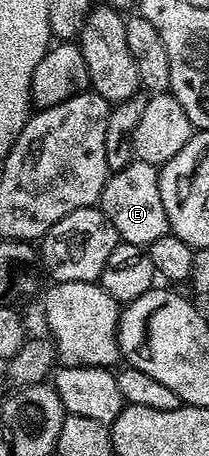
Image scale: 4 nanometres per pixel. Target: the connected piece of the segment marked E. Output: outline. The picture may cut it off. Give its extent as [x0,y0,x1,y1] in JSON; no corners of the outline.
[98,159,169,247]

